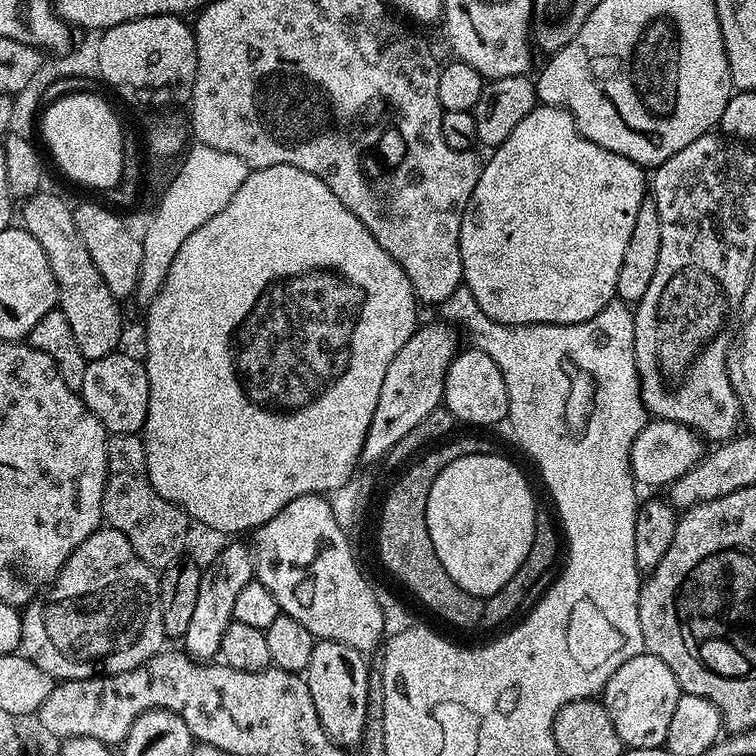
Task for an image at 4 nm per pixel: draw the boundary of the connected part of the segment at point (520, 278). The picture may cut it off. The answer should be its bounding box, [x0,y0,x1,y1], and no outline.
[460,106,646,324]

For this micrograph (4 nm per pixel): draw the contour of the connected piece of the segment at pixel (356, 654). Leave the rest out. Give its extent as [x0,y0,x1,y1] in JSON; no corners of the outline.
[306,640,370,750]

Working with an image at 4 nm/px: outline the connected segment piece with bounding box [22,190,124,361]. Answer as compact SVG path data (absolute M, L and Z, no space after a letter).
M47 190L27 197L23 204L22 227L34 234L50 262L50 270L56 279L58 311L66 314L66 322L70 322L70 330L74 330L74 342L78 342L78 350L82 350L87 361L97 360L117 351L121 347L120 335L124 332L124 320L120 317L121 301L110 294L110 286L106 286L98 266L94 266L90 250L82 246L82 238L76 229L70 204L68 208L62 197L51 196Z

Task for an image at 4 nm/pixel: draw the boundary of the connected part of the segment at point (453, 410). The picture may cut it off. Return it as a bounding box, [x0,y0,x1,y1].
[443,346,508,424]

